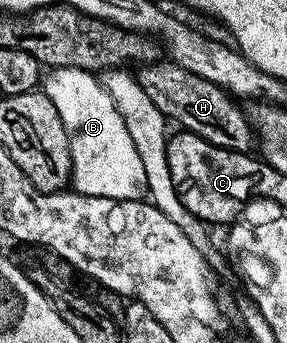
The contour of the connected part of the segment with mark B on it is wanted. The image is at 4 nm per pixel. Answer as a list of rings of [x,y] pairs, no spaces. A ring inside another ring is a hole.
[[[55,67],[44,72],[43,90],[55,105],[55,109],[59,109],[63,129],[69,138],[73,170],[72,190],[78,195],[141,199],[147,192],[147,173],[143,173],[143,160],[135,149],[135,141],[131,141],[131,133],[127,133],[127,125],[123,125],[123,117],[119,117],[119,109],[115,109],[111,97],[105,91],[102,80],[94,72],[84,71],[78,67]]]

